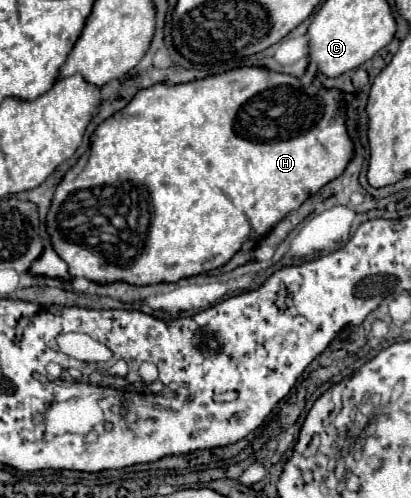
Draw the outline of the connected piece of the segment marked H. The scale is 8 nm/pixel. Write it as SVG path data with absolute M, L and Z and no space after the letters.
M234 68L186 84L174 84L174 86L156 84L152 88L140 90L124 110L112 114L94 130L88 150L64 174L62 182L58 184L52 206L46 214L46 232L50 236L50 244L54 252L68 264L70 276L76 278L82 276L98 284L126 282L126 284L146 286L158 282L178 282L180 278L198 276L224 266L240 250L244 242L266 236L286 214L298 210L300 204L310 194L318 192L324 184L338 178L348 166L348 162L352 160L354 146L346 132L344 116L340 112L334 114L334 106L338 110L338 94L340 94L338 90L326 90L318 82L302 90L298 78L264 68Z

